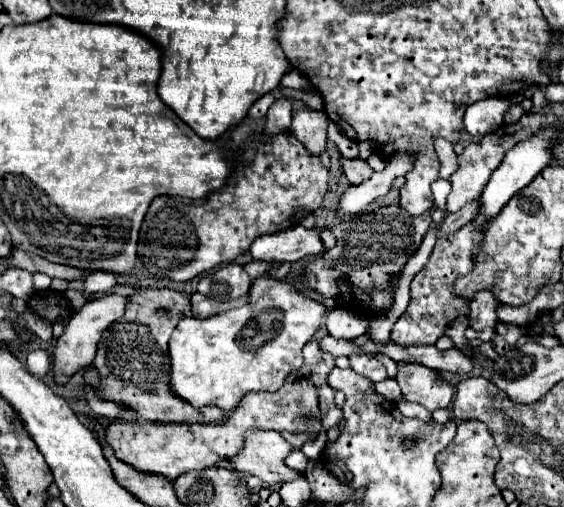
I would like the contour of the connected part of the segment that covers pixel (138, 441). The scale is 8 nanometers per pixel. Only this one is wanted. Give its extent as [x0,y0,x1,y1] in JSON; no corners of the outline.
[106,349,342,481]

